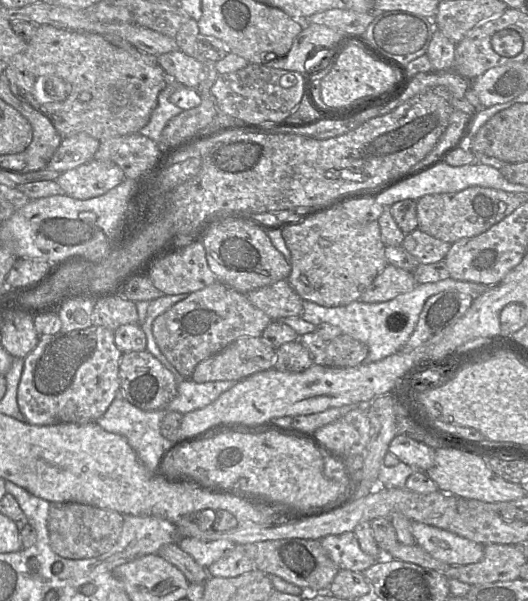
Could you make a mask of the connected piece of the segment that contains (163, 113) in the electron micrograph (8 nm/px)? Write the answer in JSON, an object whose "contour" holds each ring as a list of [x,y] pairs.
{"contour":[[[168,78],[168,85],[158,95],[158,104],[147,125],[141,130],[140,134],[154,140],[156,143],[161,142],[161,134],[167,123],[183,110],[170,101],[171,95],[178,87],[185,87]]]}

